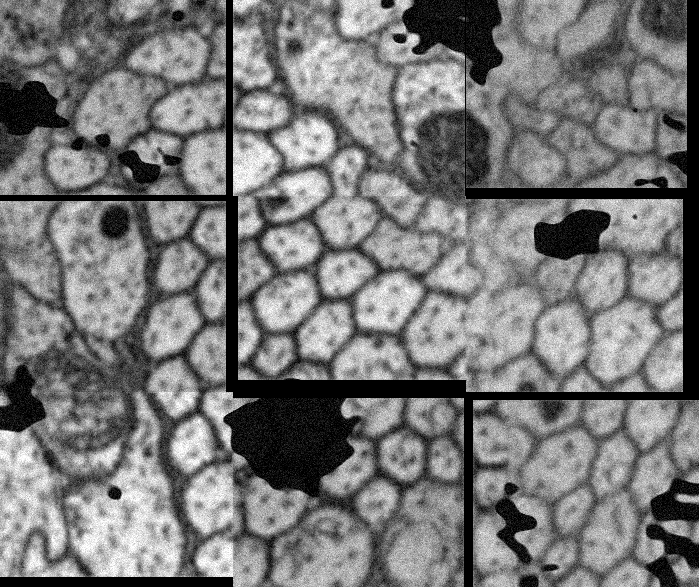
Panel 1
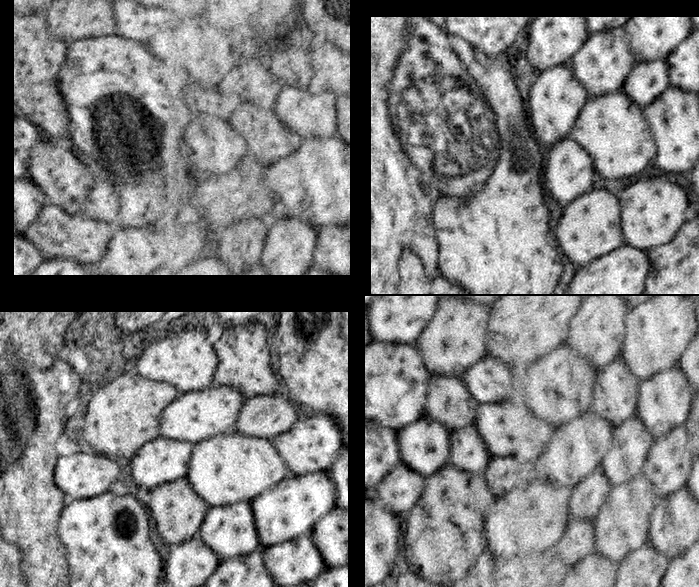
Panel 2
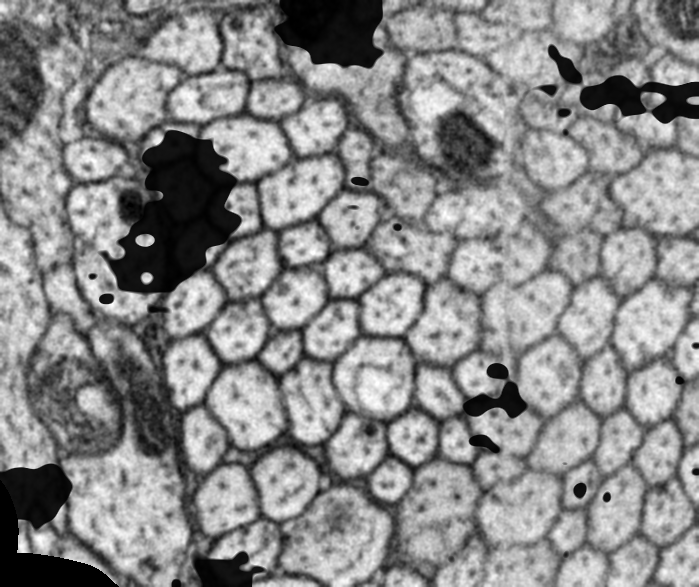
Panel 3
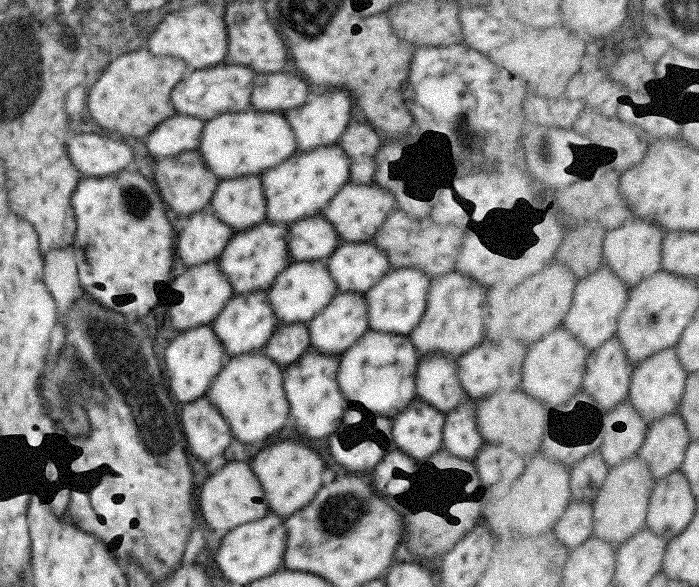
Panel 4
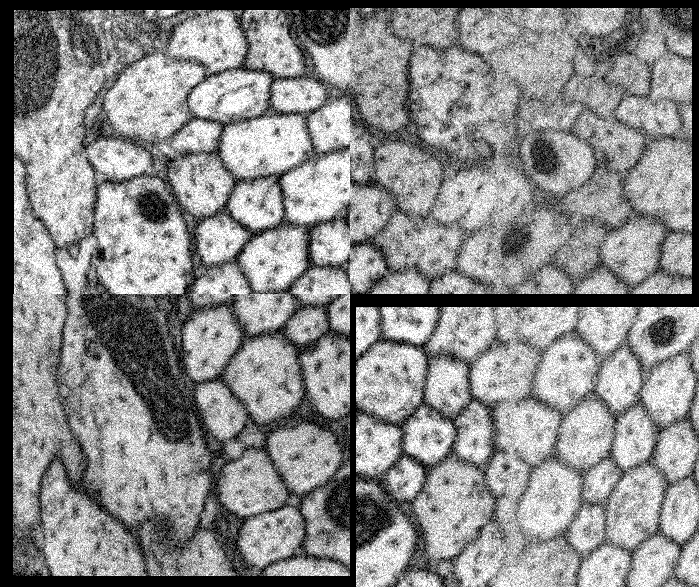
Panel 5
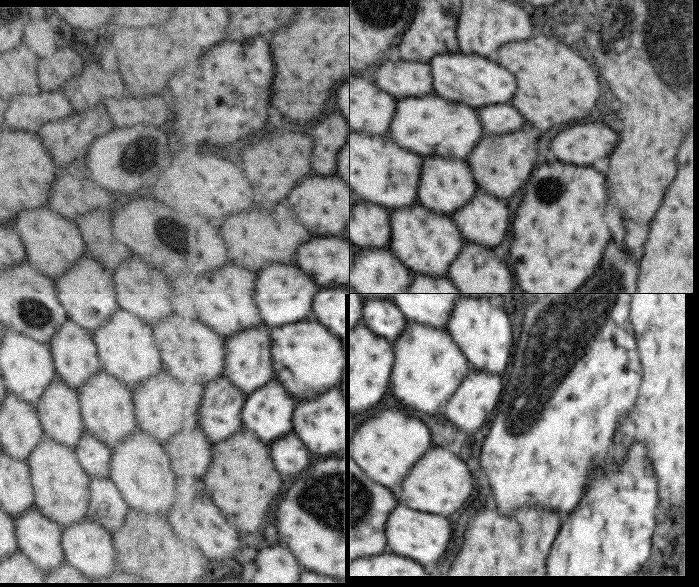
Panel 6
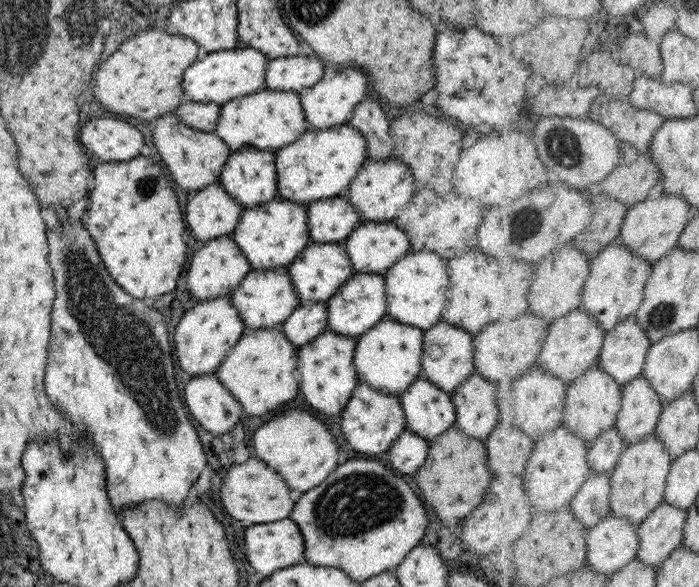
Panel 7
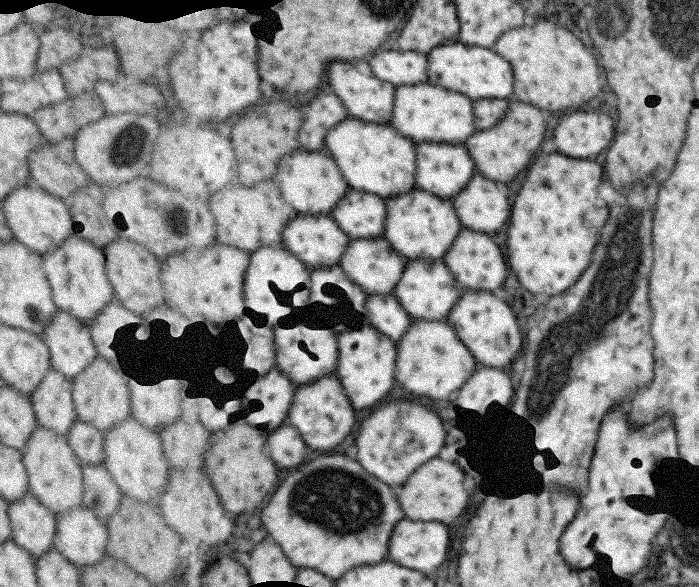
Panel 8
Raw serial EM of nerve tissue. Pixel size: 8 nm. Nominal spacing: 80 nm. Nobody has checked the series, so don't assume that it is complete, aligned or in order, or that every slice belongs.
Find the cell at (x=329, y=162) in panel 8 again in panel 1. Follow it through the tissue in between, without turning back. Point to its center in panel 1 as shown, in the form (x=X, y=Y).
(x=345, y=220)

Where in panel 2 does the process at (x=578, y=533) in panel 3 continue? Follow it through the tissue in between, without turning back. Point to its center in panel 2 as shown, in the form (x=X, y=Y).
(x=579, y=541)

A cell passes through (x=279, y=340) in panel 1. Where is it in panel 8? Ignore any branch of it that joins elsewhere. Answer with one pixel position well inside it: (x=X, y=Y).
(x=383, y=312)

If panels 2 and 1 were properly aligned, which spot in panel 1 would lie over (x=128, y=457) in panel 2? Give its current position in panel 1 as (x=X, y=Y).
(x=123, y=145)

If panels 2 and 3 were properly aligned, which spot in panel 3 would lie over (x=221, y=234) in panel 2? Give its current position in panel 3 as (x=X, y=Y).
(x=557, y=253)

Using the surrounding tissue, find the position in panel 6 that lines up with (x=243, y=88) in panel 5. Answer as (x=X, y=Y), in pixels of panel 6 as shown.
(x=463, y=77)

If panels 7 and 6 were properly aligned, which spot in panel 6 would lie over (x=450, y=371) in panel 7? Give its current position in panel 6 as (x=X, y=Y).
(x=243, y=367)

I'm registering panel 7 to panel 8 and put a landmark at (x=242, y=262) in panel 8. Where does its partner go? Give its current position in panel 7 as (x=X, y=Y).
(x=456, y=262)

